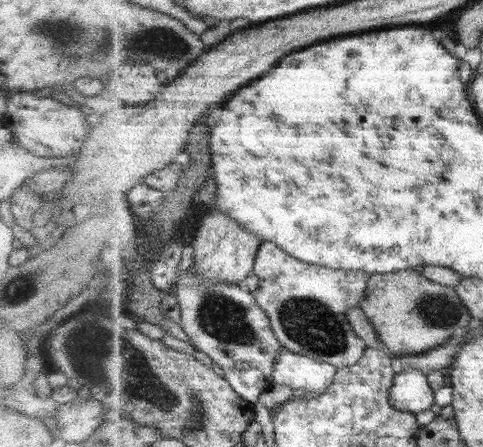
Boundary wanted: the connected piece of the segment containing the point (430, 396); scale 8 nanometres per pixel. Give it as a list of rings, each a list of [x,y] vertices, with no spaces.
[[[417,369],[396,374],[391,388],[391,406],[401,412],[423,412],[436,403],[435,392],[429,385],[428,375]]]

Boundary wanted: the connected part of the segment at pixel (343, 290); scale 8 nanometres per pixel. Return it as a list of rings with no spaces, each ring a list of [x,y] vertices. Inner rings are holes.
[[[264,242],[258,250],[254,273],[259,277],[260,285],[255,290],[256,301],[268,312],[273,332],[281,344],[295,353],[309,356],[321,363],[327,362],[337,368],[358,364],[368,347],[365,339],[359,337],[352,324],[347,320],[348,310],[360,306],[366,298],[370,275],[363,271],[333,270],[317,264],[307,264],[291,256],[274,242]]]

